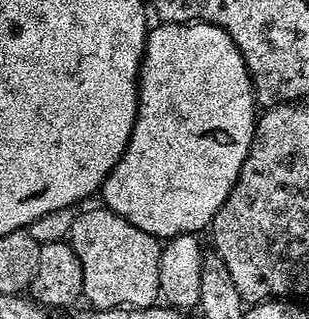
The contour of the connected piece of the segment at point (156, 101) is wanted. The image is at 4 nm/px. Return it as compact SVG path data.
M159 23L148 32L147 46L143 49L143 63L139 67L139 80L137 82L137 119L133 127L133 135L121 155L121 159L109 171L109 175L103 181L101 190L102 204L112 209L121 219L133 223L133 227L141 227L149 235L160 239L180 237L182 233L198 234L199 229L206 230L211 220L217 215L221 203L229 195L229 191L237 183L237 175L249 155L249 147L255 138L255 123L257 120L257 102L255 89L251 86L251 76L245 67L245 59L241 51L233 43L231 36L221 27L205 25L202 23Z

